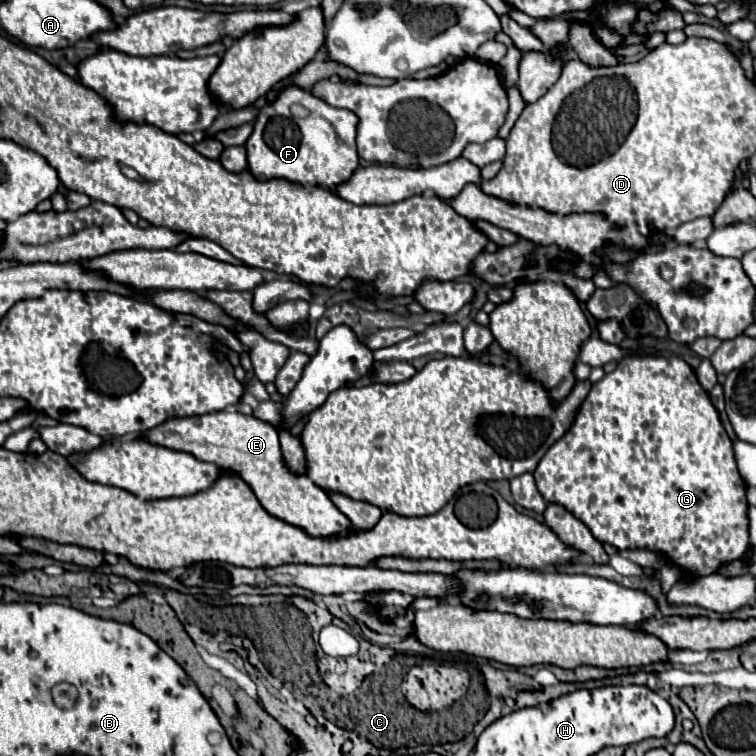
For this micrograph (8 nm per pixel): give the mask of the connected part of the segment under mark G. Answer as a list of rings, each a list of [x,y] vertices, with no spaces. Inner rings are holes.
[[[626,355],[622,361],[618,361],[616,369],[612,373],[606,373],[602,381],[594,383],[586,401],[582,403],[574,425],[570,431],[560,437],[542,457],[534,471],[534,479],[538,485],[538,491],[548,503],[562,505],[568,513],[572,513],[576,519],[580,519],[592,535],[600,543],[610,543],[616,549],[648,549],[654,553],[664,555],[664,559],[670,565],[676,565],[682,569],[686,579],[704,577],[716,573],[722,565],[742,559],[744,553],[750,547],[750,533],[748,533],[748,501],[746,501],[746,483],[738,473],[732,441],[726,435],[718,411],[714,409],[708,393],[702,389],[702,385],[696,379],[694,369],[682,361],[680,357],[652,357],[652,355]]]

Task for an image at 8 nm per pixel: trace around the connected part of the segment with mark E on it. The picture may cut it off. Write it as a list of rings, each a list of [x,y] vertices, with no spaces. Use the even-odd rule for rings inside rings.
[[[224,409],[198,417],[174,417],[148,431],[156,445],[184,451],[200,461],[238,473],[256,493],[260,505],[274,517],[300,527],[310,537],[344,537],[352,533],[350,519],[330,501],[328,493],[316,487],[308,477],[294,475],[282,461],[278,431],[256,417],[242,415],[236,409]]]

